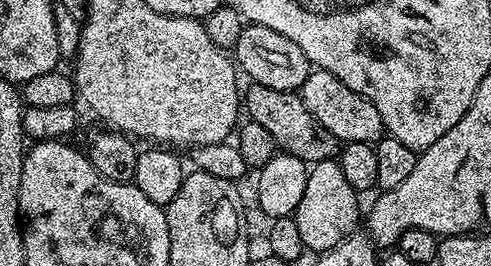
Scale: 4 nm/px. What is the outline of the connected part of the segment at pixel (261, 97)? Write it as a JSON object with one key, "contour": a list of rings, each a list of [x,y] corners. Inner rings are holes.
{"contour":[[[252,83],[250,87],[251,89],[248,92],[246,89],[245,92],[246,115],[273,137],[279,152],[288,152],[291,156],[301,158],[309,166],[325,164],[338,157],[341,141],[333,134],[329,134],[329,130],[325,130],[325,126],[321,126],[321,122],[317,122],[313,114],[309,114],[309,109],[298,92],[273,90],[273,86],[261,86],[257,83]]]}

